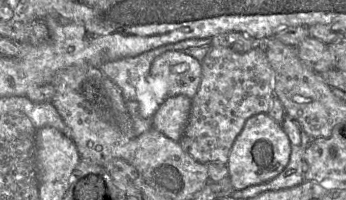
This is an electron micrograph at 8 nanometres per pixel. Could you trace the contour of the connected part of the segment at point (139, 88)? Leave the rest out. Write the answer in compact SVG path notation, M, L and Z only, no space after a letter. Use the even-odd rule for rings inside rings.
M211 38L186 39L177 43L167 44L141 53L135 57L126 57L109 61L102 64L99 68L102 72L115 82L121 89L125 101L137 101L139 103L140 114L142 117L152 119L160 105L168 97L168 83L162 76L150 74L151 64L156 57L168 51L183 51L188 48L204 47L211 45Z

